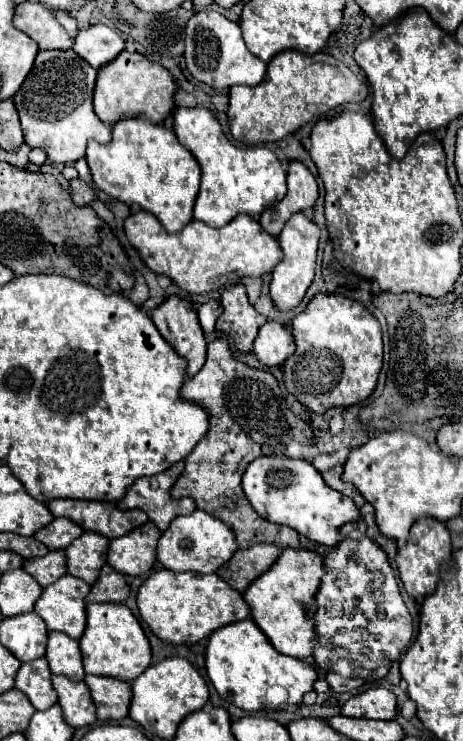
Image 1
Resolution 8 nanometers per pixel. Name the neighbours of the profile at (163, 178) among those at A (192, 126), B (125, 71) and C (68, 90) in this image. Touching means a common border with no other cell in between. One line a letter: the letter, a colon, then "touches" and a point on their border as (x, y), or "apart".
A: touches (197, 163)
B: touches (135, 118)
C: touches (99, 142)

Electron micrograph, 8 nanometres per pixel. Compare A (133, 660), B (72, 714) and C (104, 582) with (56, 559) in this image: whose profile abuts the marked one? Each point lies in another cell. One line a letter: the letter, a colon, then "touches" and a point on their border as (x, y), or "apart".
A: apart
B: apart
C: apart

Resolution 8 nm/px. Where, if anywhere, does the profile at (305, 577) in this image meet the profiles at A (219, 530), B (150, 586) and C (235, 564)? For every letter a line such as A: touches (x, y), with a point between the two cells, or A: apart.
A: apart
B: touches (246, 603)
C: touches (263, 571)

